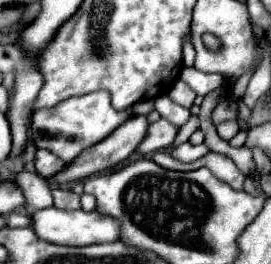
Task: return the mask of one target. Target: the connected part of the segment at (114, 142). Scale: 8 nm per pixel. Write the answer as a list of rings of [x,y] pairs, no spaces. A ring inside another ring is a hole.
[[[133,116],[131,120],[123,122],[115,132],[111,132],[107,140],[95,144],[95,148],[87,148],[83,156],[77,156],[71,164],[63,168],[63,172],[59,172],[59,176],[51,180],[57,184],[79,182],[83,178],[93,176],[95,172],[113,168],[115,164],[127,160],[137,150],[137,146],[147,136],[147,128],[149,128],[147,116]]]

